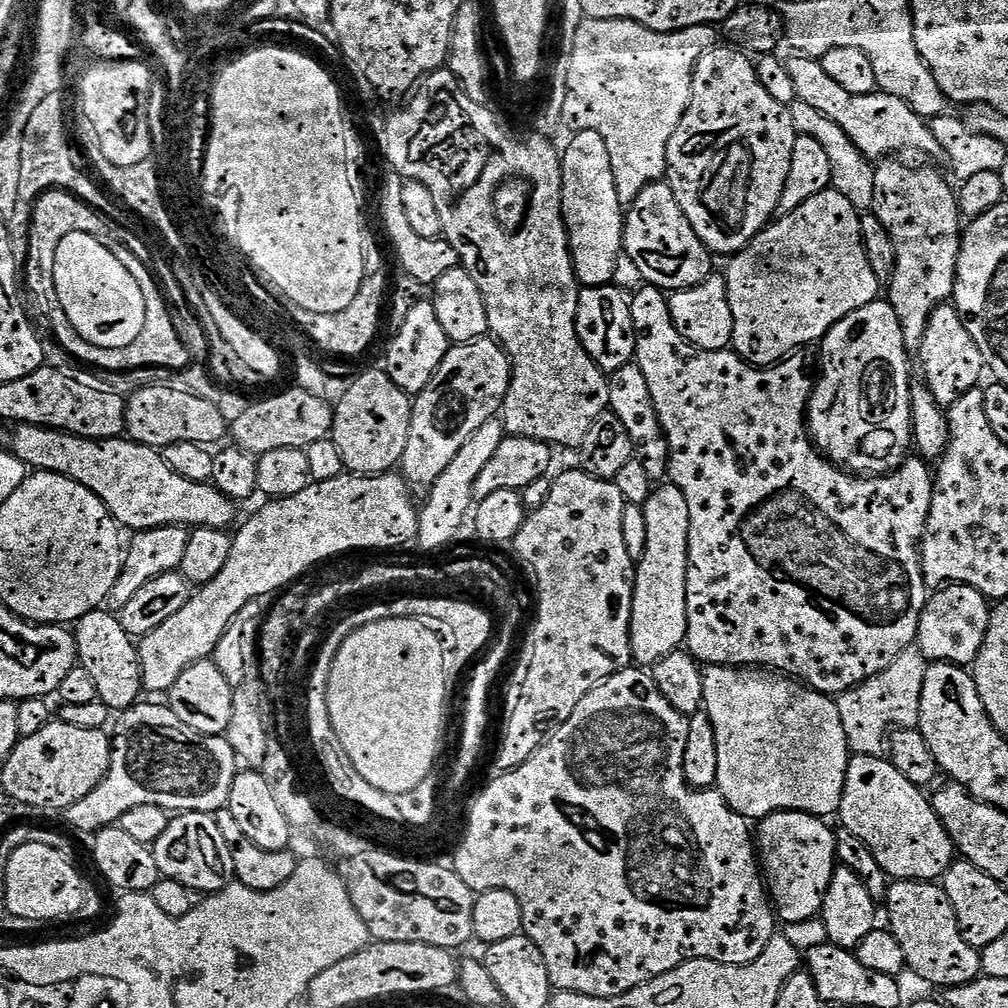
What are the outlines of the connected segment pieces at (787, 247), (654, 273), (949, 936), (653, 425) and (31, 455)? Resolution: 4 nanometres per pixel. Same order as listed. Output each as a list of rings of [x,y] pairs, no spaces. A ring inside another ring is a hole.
[[[829,190],[822,194],[814,194],[814,198],[810,198],[810,202],[802,202],[802,206],[798,206],[798,210],[773,219],[772,223],[763,232],[758,233],[752,239],[752,243],[743,252],[737,252],[735,256],[727,261],[728,272],[726,271],[726,279],[728,282],[728,301],[730,302],[730,310],[734,318],[731,347],[737,356],[740,356],[743,360],[747,360],[749,364],[755,364],[757,366],[775,365],[777,362],[783,361],[789,354],[795,353],[792,351],[795,348],[802,347],[803,344],[812,344],[815,340],[816,343],[823,341],[828,331],[838,321],[849,316],[854,310],[858,310],[862,306],[866,306],[870,302],[878,299],[881,295],[880,284],[882,284],[882,280],[881,277],[874,274],[874,270],[868,261],[868,255],[864,249],[860,218],[861,213],[851,204],[850,199],[844,197],[841,193],[835,190]]]
[[[657,182],[644,188],[635,204],[627,209],[624,221],[623,251],[634,260],[648,286],[665,293],[686,292],[707,284],[713,275],[713,253],[698,238],[686,214],[672,199],[667,183]]]
[[[898,880],[889,883],[886,907],[890,931],[898,938],[902,954],[906,954],[906,965],[910,972],[912,968],[914,975],[921,976],[928,984],[937,984],[940,990],[962,987],[981,975],[980,952],[974,946],[970,946],[966,938],[962,938],[954,906],[950,906],[950,898],[939,883],[926,880]]]
[[[635,362],[622,366],[622,370],[608,376],[608,407],[630,433],[635,459],[642,462],[646,474],[653,482],[663,481],[668,476],[668,462],[672,459],[672,450],[668,447],[668,436],[664,433],[660,415],[654,406],[654,398],[650,396],[646,374]]]
[[[16,424],[12,432],[10,451],[29,469],[37,472],[57,472],[90,490],[106,506],[117,525],[132,528],[133,533],[145,532],[151,528],[218,528],[231,529],[236,520],[237,505],[223,496],[211,483],[199,484],[174,474],[163,455],[157,449],[139,444],[127,438],[114,440],[87,440],[84,436],[74,436],[71,432],[60,432],[57,428],[43,428],[40,424]]]

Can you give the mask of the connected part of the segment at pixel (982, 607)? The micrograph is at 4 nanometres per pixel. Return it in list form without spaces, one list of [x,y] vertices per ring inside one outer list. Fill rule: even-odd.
[[[950,584],[933,591],[920,615],[915,647],[919,648],[925,661],[971,666],[982,650],[989,615],[988,597],[970,586]]]

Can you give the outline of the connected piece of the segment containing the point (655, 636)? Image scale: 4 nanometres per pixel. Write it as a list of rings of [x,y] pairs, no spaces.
[[[666,482],[657,485],[644,505],[646,524],[646,554],[637,563],[634,606],[631,612],[631,648],[633,661],[644,668],[650,668],[665,657],[677,651],[687,639],[686,618],[686,574],[688,573],[690,508],[686,496],[676,484]]]

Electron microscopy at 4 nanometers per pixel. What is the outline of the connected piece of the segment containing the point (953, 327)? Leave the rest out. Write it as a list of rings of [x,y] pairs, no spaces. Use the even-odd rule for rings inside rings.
[[[951,303],[940,304],[930,314],[924,336],[918,341],[920,364],[924,367],[923,383],[929,396],[941,406],[955,406],[977,387],[980,375],[985,375],[986,365],[978,342],[964,325],[964,317]]]

